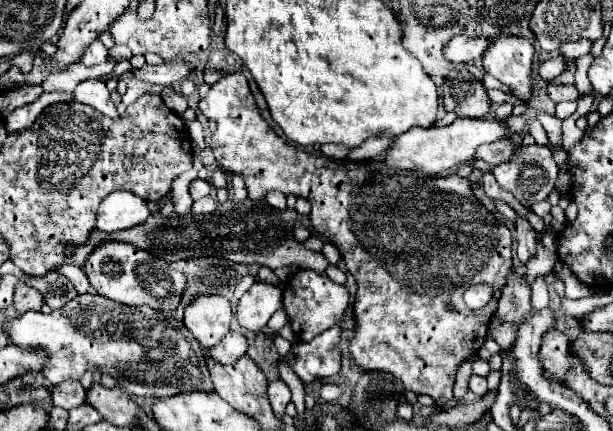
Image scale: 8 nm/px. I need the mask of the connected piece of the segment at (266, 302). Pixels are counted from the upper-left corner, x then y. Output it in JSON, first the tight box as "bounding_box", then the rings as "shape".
{"bounding_box":[238,283,282,331],"shape":[[[254,283],[238,301],[238,323],[248,331],[262,331],[268,319],[282,307],[282,289],[270,283]]]}

